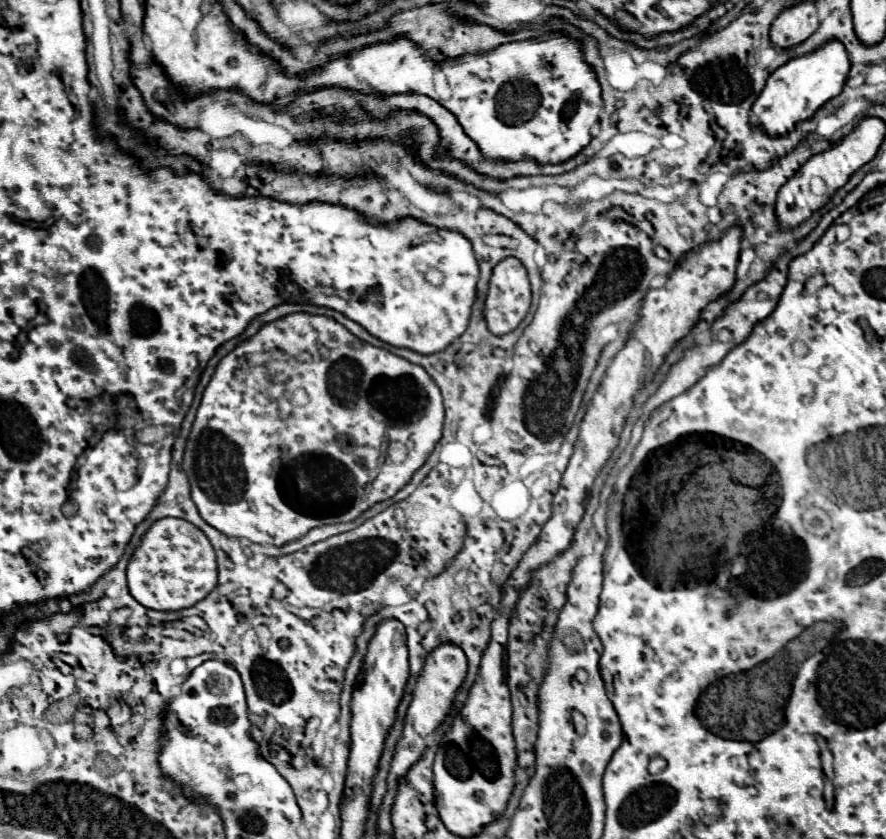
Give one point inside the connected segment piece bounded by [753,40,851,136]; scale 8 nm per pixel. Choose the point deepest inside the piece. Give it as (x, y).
(794, 92)

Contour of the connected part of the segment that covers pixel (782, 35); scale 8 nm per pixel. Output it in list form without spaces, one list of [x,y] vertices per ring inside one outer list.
[[[797,2],[785,8],[771,24],[771,42],[781,48],[791,48],[809,38],[819,26],[817,4]]]

